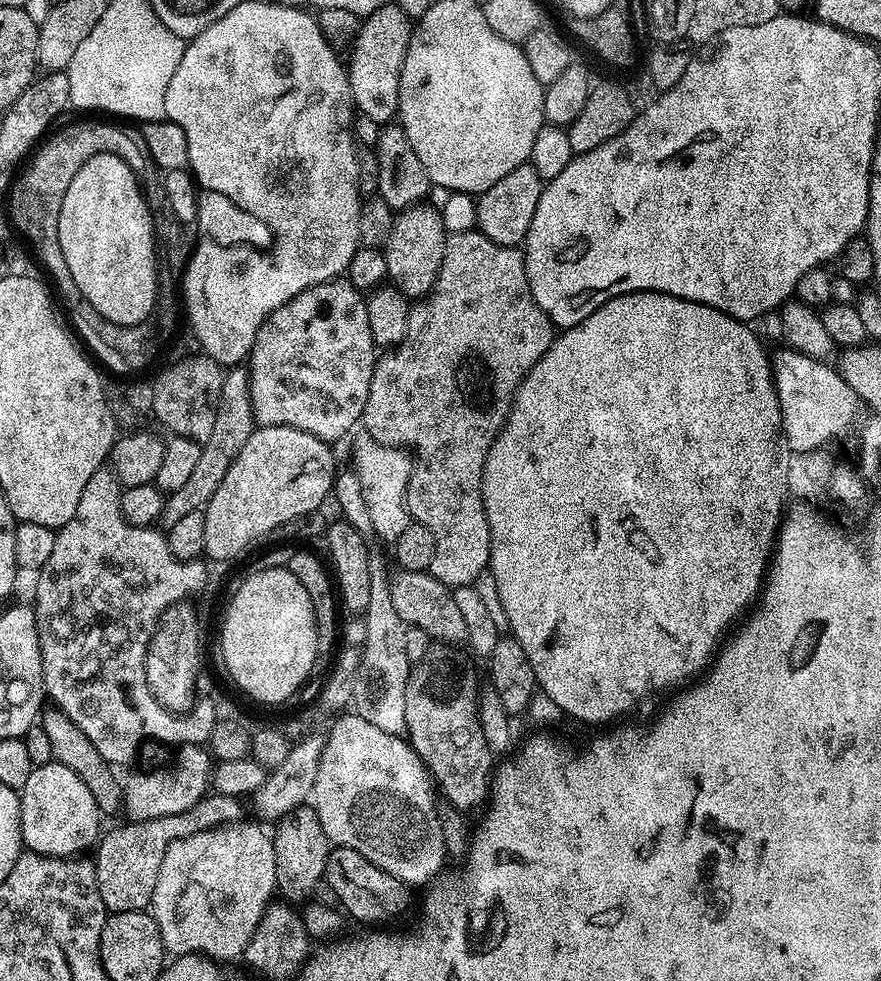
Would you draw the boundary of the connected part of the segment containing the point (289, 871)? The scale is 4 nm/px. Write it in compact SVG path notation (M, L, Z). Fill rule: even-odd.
M301 806L286 813L277 820L271 833L274 846L274 866L276 867L276 887L279 895L288 902L304 902L311 897L314 886L324 878L326 858L330 842L326 838L326 830L322 830L322 822L318 822L315 807Z

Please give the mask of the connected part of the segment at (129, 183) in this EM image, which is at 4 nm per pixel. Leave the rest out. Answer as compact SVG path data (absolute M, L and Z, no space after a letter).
M114 153L94 154L78 174L74 174L62 198L62 214L58 214L58 242L62 246L62 258L66 258L66 266L70 266L74 284L79 286L98 314L128 327L143 324L149 319L147 316L154 312L158 301L158 241L141 181L122 158Z

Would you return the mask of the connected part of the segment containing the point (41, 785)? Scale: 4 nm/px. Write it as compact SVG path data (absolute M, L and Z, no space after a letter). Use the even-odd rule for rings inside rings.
M55 762L50 764L37 764L33 767L30 778L24 788L19 789L20 797L20 833L24 839L23 847L30 852L37 852L43 856L73 857L82 848L90 844L95 845L101 835L100 819L102 813L94 802L94 794L86 787L86 782L74 774L74 770L66 770L66 766Z

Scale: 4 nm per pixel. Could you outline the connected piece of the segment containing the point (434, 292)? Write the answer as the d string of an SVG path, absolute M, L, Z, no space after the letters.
M479 230L449 235L444 241L442 266L436 275L431 291L423 298L417 299L408 309L406 332L399 344L379 357L374 370L374 378L370 378L370 394L366 398L362 428L369 436L373 436L380 444L405 446L414 453L414 469L408 483L408 515L415 523L426 526L430 534L434 534L434 562L430 562L428 572L438 582L450 589L461 588L467 584L475 585L478 574L488 568L490 558L490 526L486 522L486 510L482 498L482 470L486 466L486 454L494 442L494 438L502 430L506 418L512 409L512 400L516 391L524 381L524 376L546 354L554 339L552 319L534 302L530 294L530 282L526 278L524 254L519 247L507 248L498 242L490 242Z

